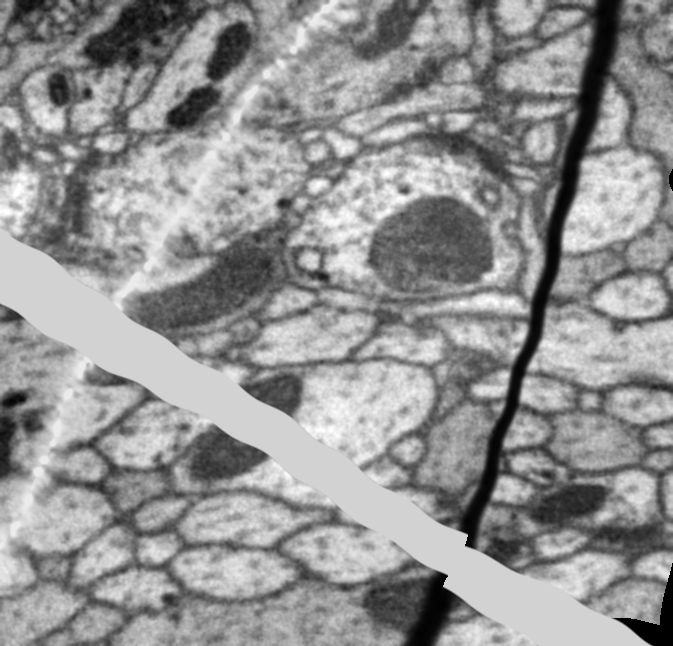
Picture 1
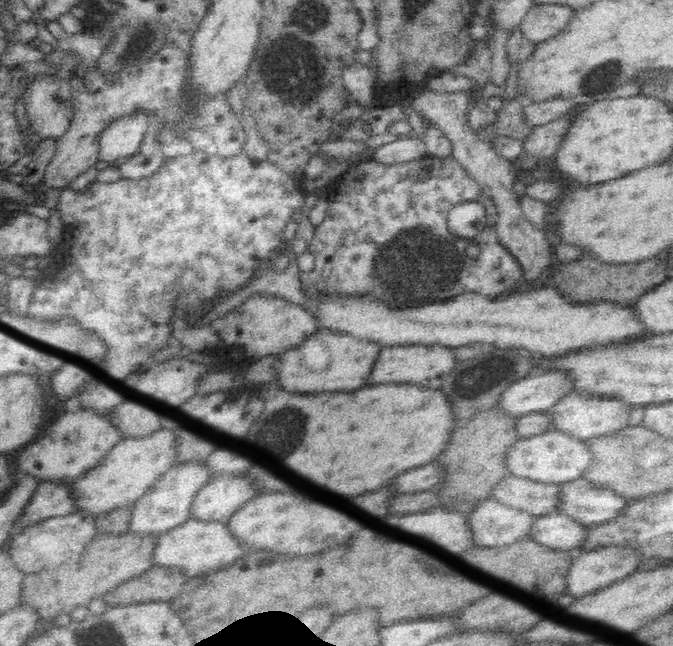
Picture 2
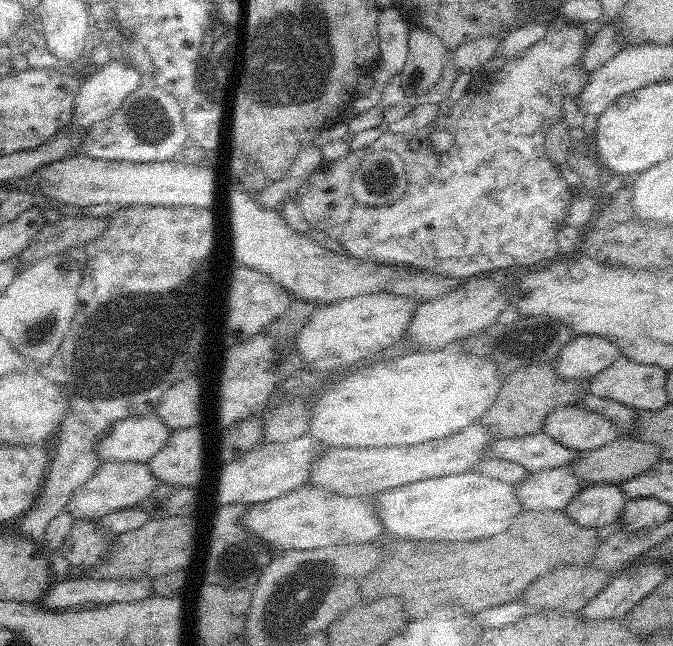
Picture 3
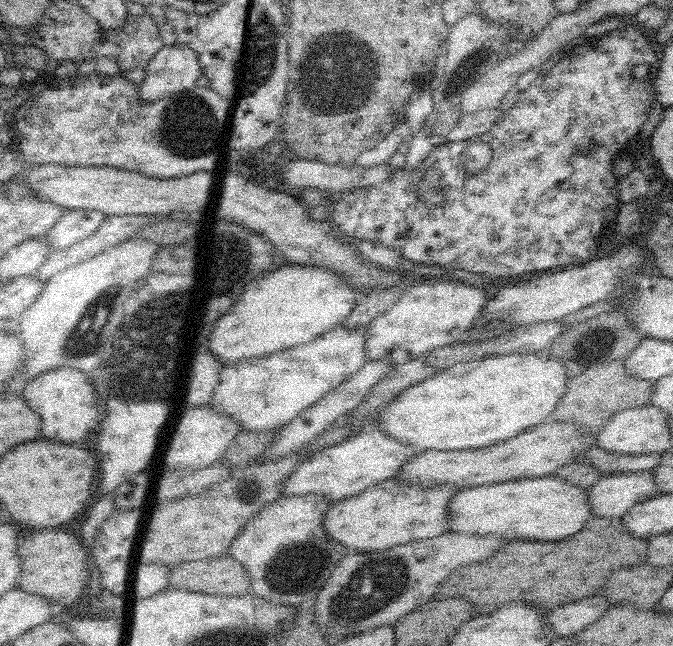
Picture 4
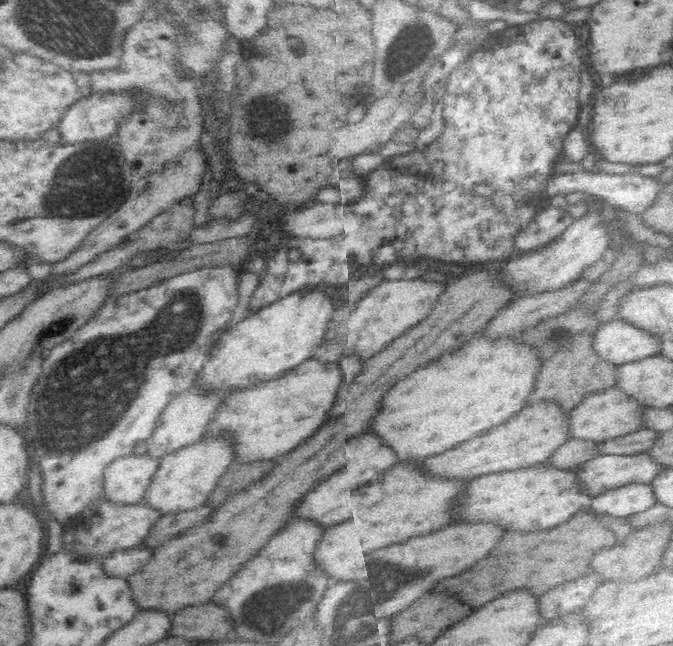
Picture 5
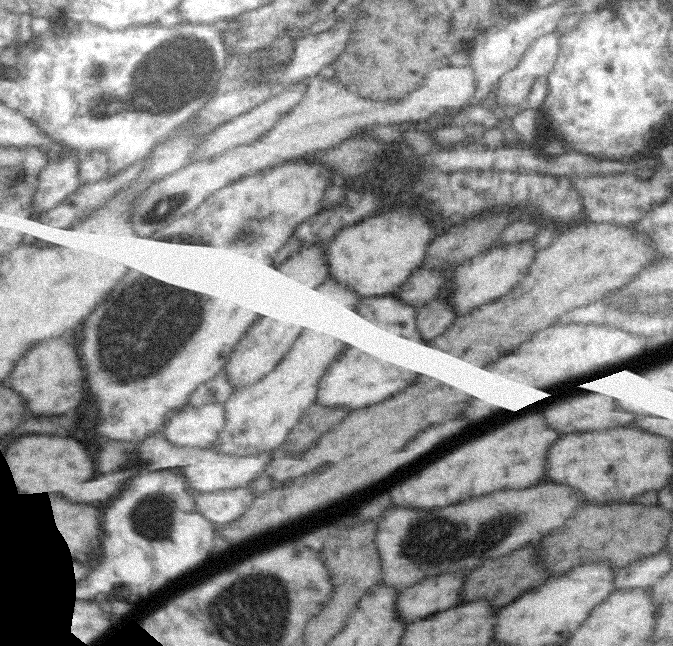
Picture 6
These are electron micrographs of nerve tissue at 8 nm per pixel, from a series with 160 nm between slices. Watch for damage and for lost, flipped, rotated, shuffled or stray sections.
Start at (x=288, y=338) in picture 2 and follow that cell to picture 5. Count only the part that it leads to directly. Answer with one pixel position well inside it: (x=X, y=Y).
(x=285, y=334)

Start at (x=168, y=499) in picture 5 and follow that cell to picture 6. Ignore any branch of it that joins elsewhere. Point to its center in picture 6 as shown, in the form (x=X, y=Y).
(x=259, y=418)

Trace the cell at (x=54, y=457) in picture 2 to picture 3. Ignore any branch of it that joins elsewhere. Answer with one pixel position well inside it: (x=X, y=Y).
(x=136, y=440)

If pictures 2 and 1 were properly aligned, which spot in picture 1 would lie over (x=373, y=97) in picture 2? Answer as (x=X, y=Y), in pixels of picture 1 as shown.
(x=385, y=68)

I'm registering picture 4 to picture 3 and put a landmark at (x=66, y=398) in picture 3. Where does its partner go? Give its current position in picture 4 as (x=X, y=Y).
(x=100, y=407)

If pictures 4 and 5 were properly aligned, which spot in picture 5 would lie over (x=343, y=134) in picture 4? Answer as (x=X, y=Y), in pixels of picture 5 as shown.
(x=277, y=181)

